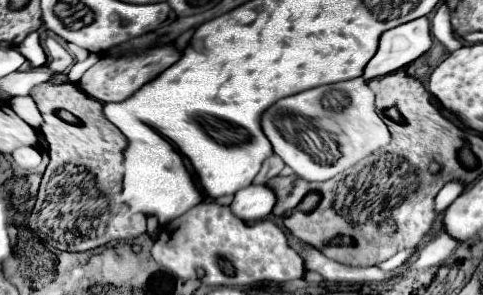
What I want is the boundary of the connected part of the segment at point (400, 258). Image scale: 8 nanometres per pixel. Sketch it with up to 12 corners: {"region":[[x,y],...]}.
{"region":[[416,248],[406,249],[377,267],[385,271],[404,264],[415,252]]}

